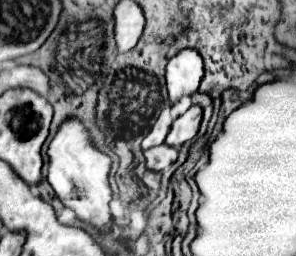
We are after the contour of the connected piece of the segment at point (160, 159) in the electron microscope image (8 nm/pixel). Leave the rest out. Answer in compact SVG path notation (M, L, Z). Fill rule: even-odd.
M160 144L160 146L154 146L154 148L148 148L144 150L144 156L146 156L146 166L148 170L166 170L170 168L176 158L178 158L178 150L174 146L168 146L168 144Z

